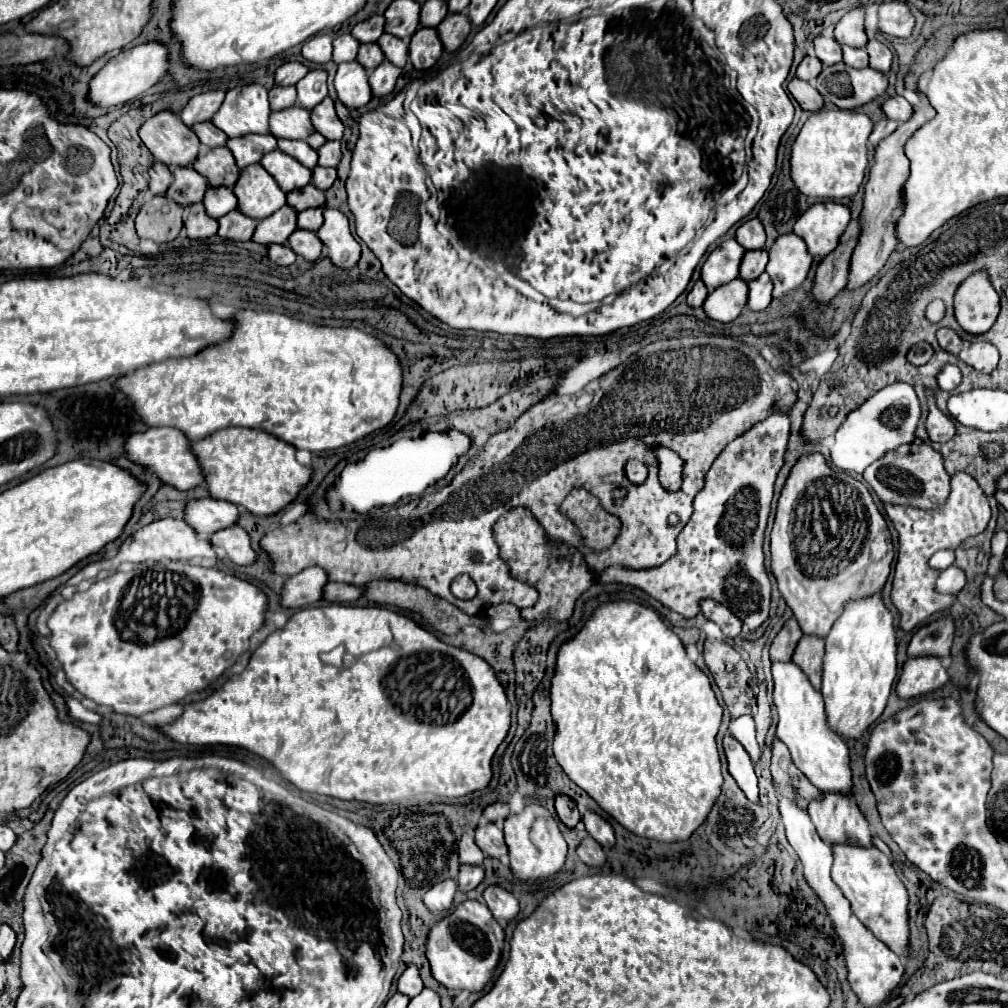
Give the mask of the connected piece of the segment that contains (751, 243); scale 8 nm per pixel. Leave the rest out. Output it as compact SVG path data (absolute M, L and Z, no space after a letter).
M752 218L752 220L746 220L744 224L740 224L740 228L736 230L736 240L742 244L744 250L764 248L766 232L764 232L762 222L758 218Z

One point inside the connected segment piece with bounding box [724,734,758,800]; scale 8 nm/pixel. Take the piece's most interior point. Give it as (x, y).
(739, 763)

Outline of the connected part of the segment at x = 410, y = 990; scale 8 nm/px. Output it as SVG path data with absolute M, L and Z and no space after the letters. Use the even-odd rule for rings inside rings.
M410 964L398 978L398 992L414 998L420 990L422 990L422 978L420 978L420 972L414 964Z

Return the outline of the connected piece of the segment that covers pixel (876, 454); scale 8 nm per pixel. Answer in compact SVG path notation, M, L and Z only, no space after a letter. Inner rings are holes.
M896 382L892 386L882 388L872 398L868 398L860 408L850 412L836 430L834 442L830 446L832 464L844 472L860 476L874 460L882 458L888 450L912 442L918 418L920 418L920 402L910 384Z

